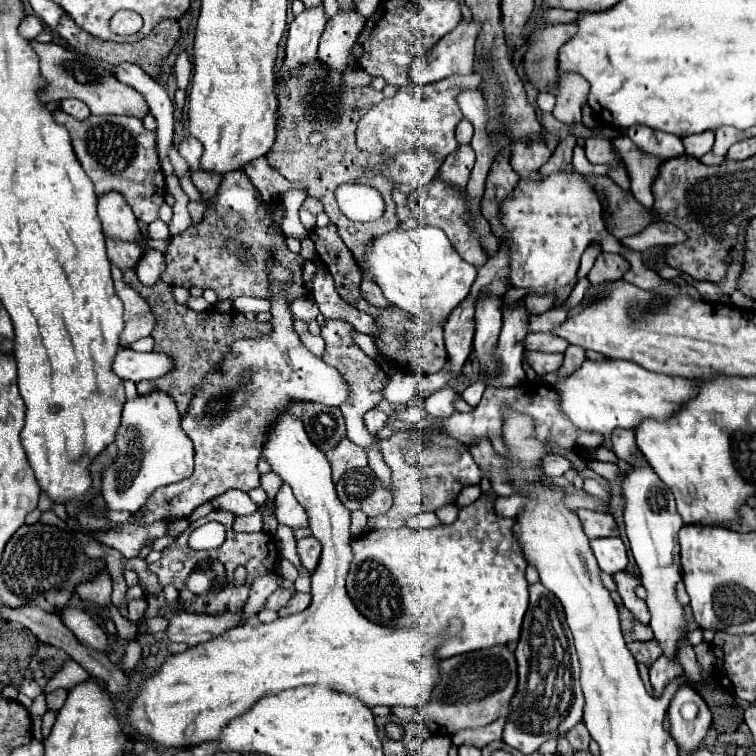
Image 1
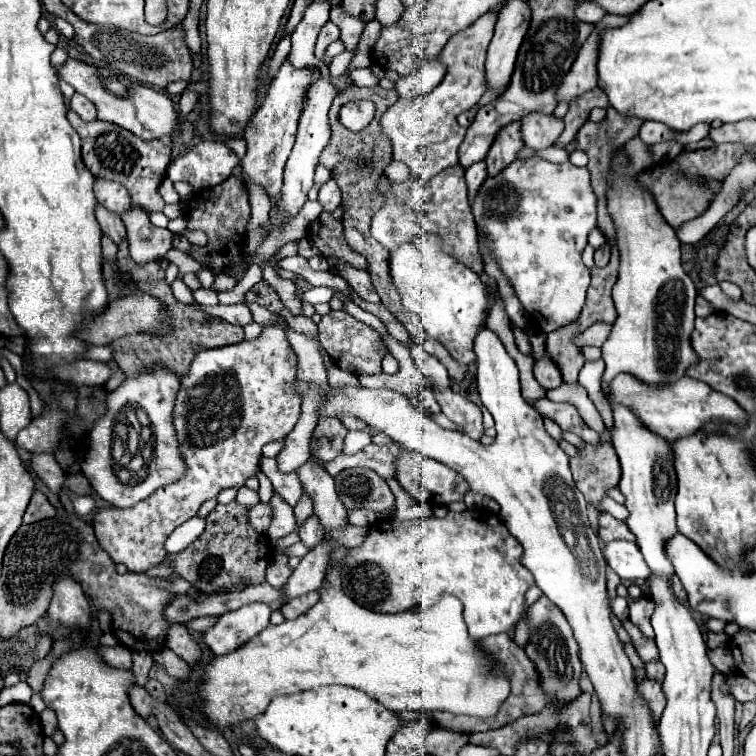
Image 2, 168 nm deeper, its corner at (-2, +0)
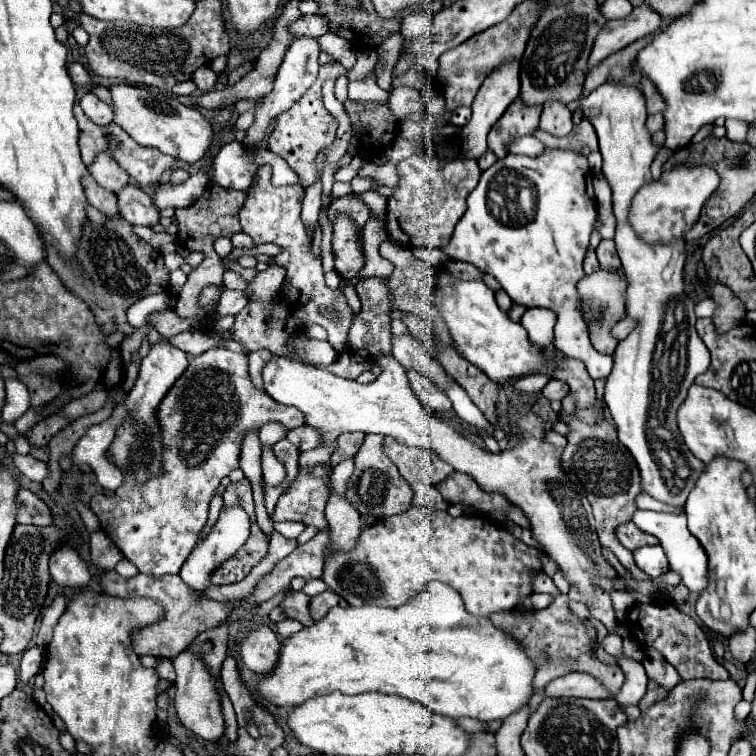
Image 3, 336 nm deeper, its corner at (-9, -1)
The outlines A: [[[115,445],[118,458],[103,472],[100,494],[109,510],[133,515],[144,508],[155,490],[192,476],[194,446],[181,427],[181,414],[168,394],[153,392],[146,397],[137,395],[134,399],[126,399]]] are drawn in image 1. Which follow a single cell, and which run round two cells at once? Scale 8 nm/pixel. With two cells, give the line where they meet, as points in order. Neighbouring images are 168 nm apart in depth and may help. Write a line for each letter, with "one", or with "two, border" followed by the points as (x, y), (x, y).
A: one

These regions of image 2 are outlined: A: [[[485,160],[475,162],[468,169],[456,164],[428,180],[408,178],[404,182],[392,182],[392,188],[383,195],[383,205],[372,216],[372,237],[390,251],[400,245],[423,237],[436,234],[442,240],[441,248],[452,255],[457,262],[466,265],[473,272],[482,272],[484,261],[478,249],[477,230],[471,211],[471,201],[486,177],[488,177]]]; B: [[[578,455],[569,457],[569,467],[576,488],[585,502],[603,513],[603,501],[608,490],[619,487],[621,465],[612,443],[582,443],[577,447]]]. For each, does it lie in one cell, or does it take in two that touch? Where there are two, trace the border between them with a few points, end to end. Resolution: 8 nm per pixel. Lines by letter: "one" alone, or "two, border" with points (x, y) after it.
A: two, border (465, 169), (464, 179), (467, 197), (470, 201)
B: one

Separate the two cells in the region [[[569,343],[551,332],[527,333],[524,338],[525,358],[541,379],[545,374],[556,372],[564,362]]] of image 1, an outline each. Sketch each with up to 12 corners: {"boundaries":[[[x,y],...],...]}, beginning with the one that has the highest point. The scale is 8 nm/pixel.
{"boundaries":[[[551,332],[527,333],[525,351],[563,353],[567,340]],[[525,351],[526,362],[541,379],[556,372],[564,353]]]}

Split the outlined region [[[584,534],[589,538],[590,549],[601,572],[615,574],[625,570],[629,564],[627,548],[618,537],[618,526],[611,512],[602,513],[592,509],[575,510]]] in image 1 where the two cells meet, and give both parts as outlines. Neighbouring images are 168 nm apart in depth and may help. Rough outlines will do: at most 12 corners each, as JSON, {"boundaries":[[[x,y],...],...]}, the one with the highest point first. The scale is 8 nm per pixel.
{"boundaries":[[[575,510],[584,534],[619,536],[611,512]],[[618,536],[589,539],[601,572],[627,568],[629,557]]]}

